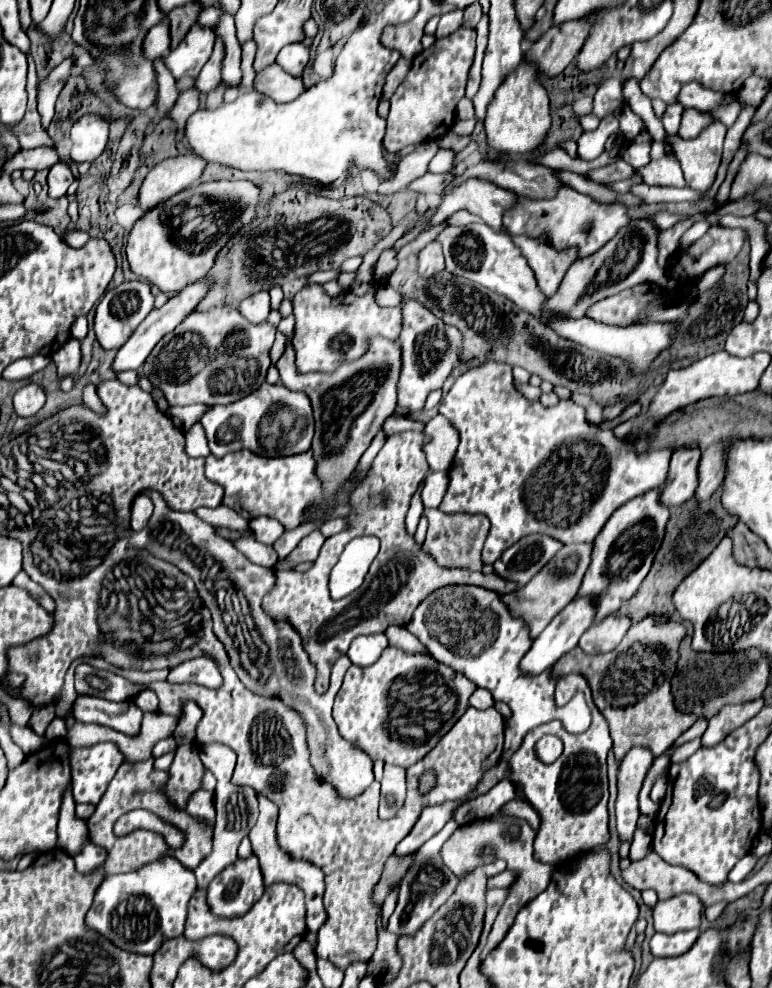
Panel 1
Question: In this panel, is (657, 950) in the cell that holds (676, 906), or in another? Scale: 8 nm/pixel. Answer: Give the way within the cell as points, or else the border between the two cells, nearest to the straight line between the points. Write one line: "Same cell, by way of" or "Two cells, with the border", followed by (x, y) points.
Two cells, with the border (656, 933), (675, 934), (676, 932), (681, 932), (682, 930), (691, 930), (694, 928), (700, 929)

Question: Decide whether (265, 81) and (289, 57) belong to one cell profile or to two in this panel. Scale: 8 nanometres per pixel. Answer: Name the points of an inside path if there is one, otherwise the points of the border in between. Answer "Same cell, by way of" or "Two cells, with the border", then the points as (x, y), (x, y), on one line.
Two cells, with the border (275, 63), (278, 63), (290, 76), (301, 77)

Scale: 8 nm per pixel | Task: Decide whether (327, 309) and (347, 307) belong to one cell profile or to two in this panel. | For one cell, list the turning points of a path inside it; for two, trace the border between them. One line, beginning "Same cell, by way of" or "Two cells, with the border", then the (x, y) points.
Same cell, by way of (337, 310)

